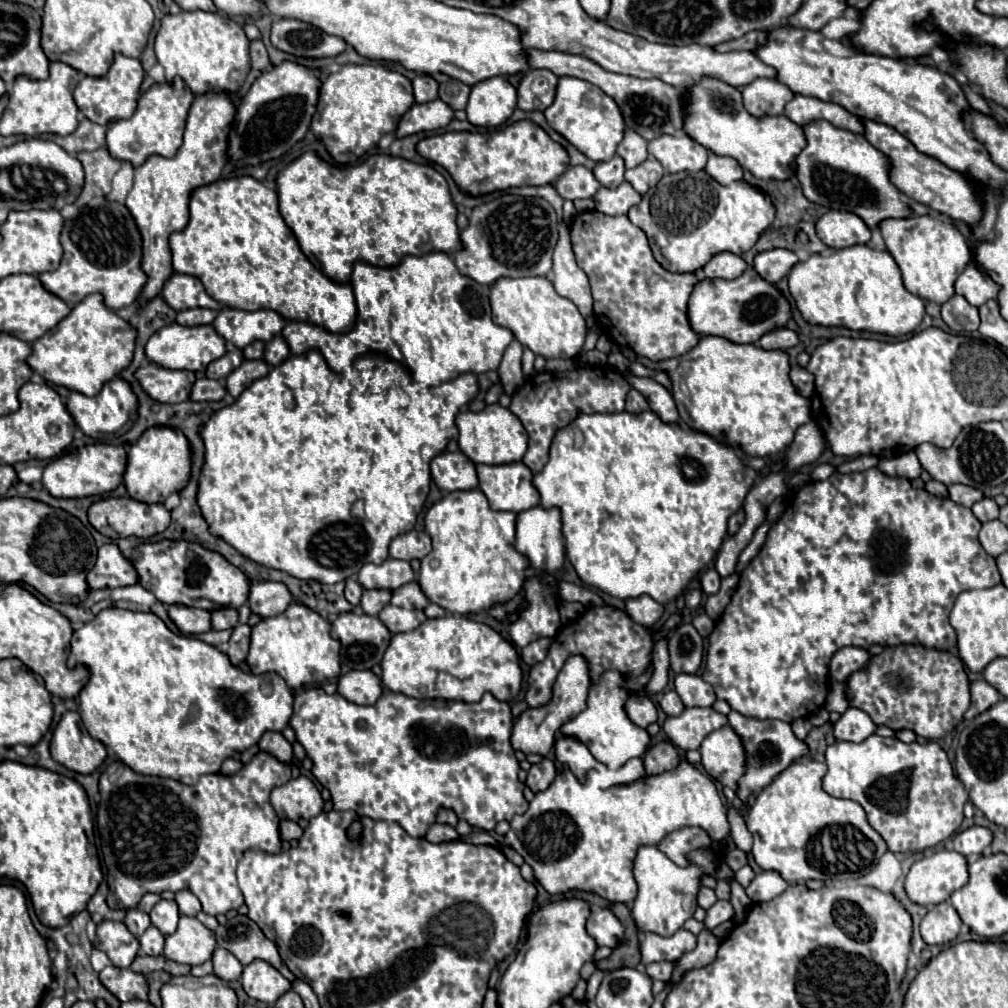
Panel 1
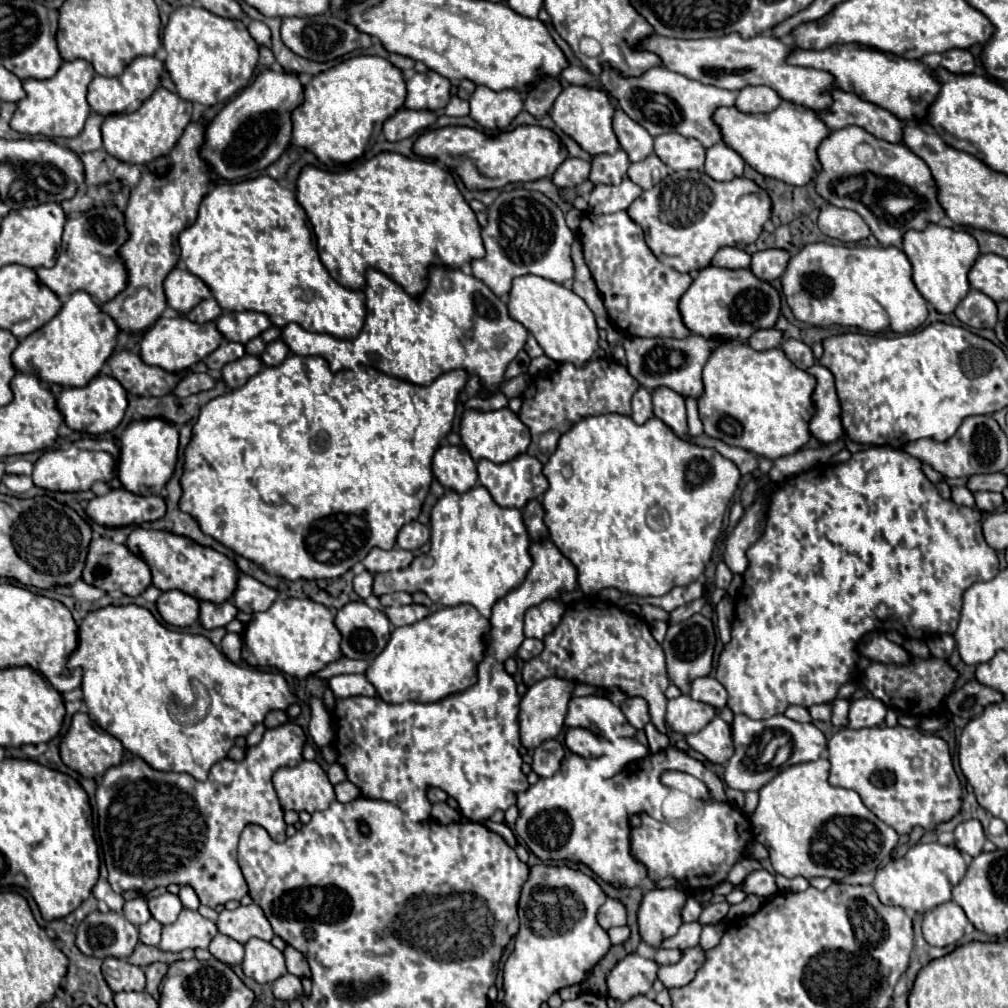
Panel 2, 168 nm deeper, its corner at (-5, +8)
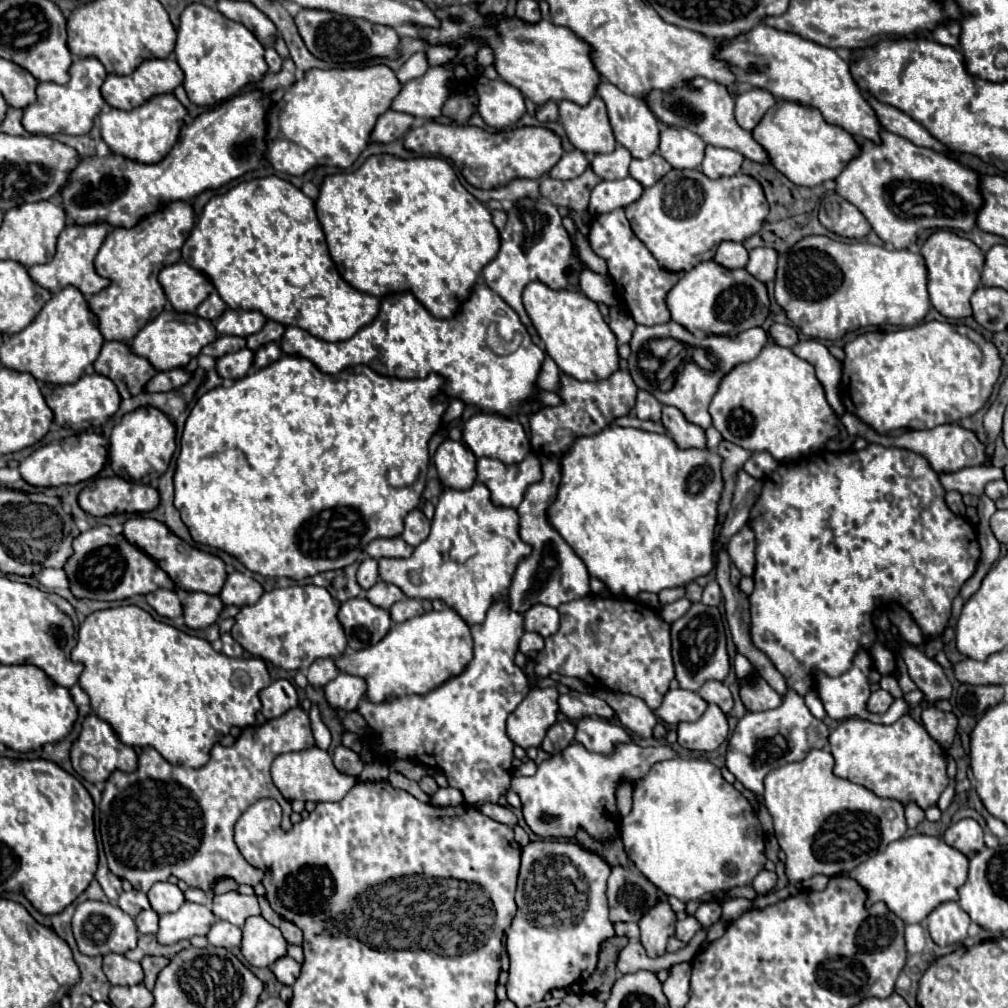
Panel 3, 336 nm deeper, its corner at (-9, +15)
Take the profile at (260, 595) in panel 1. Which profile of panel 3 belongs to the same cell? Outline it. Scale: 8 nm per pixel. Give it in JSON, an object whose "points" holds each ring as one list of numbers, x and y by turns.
{"points":[[233,571,227,575,219,599,223,601,223,605,243,607,243,605,253,605,255,601,259,601,261,595,263,595,263,587,253,577]]}

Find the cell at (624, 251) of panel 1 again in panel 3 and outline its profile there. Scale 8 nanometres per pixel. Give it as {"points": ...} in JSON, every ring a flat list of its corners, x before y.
{"points":[[615,209,611,213,603,213,603,215,595,217,595,221,591,223,589,245,601,259,607,261,609,275,615,281,617,297,621,299,623,309,637,323,641,323,641,325,657,325,657,323,671,321,667,305,665,305,665,295,677,283,679,275,663,269,655,261,655,257,649,253,649,249,631,231,631,225,629,225,623,209]]}

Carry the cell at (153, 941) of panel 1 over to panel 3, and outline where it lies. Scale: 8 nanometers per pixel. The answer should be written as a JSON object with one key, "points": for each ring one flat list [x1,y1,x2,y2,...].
{"points":[[147,909,135,917,139,933,157,933,159,929,159,915,153,909]]}

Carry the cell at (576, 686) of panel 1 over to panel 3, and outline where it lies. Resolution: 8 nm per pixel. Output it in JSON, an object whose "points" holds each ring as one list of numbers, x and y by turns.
{"points":[[555,687,529,691,507,719,507,735,515,745,523,749,541,745,547,729,557,721,557,697]]}

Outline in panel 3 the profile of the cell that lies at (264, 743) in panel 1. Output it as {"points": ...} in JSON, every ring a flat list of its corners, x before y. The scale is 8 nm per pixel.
{"points":[[275,679,269,687,259,691,261,699,261,713,265,719,275,719,299,705,297,689,287,679]]}

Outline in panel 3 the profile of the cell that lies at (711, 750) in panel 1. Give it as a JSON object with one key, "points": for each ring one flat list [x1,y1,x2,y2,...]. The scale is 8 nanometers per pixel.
{"points":[[713,703,707,707,699,721,677,725,677,743,693,751,715,751,727,739,727,735,727,717]]}

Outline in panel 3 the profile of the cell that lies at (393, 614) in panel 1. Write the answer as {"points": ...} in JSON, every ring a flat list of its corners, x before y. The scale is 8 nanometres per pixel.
{"points":[[403,599,403,601,397,601,397,603,389,609,389,613,391,613,391,619,393,619,395,623,403,623,403,621,415,617,415,615,421,615,421,613,423,613,423,607,421,607,419,601,415,601,415,599]]}

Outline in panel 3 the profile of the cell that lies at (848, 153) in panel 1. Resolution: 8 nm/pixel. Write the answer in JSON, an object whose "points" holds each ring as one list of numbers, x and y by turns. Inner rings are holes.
{"points":[[883,131,881,139,881,145,863,143,859,157,835,179,835,191,867,217,873,231,885,243,891,243,895,249,907,249,927,229,955,229,963,233,975,229,977,213,983,207,979,193,981,175,975,169,933,149,917,147,889,131],[903,203,911,203,913,211,903,211]]}

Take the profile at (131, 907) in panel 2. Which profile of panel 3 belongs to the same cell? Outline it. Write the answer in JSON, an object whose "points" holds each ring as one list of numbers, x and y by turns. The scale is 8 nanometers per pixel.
{"points":[[129,891,129,893,121,893,117,905,131,917,137,917,139,911,143,909,151,909,149,901,147,901,147,895,145,893,139,893,139,891]]}

